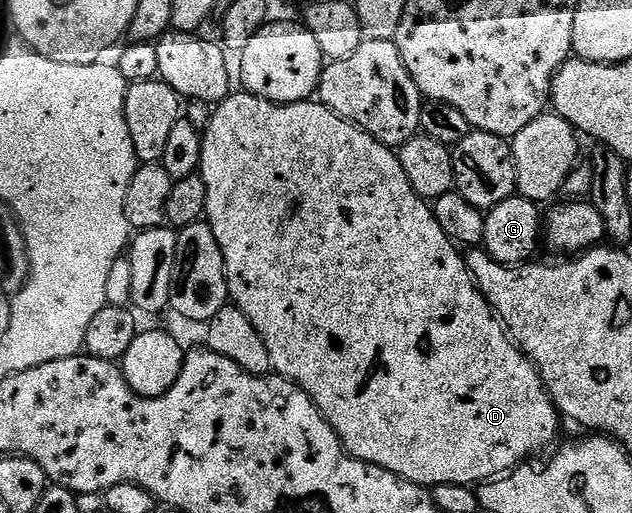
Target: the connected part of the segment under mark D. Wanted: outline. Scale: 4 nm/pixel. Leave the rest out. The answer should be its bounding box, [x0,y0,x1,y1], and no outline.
[200,93,560,489]

